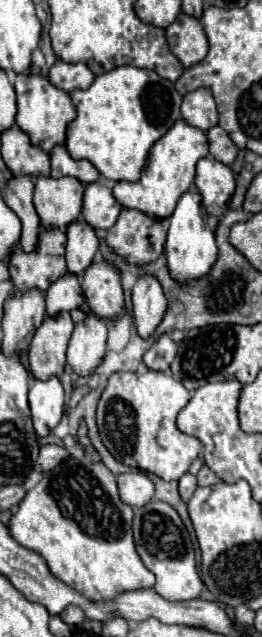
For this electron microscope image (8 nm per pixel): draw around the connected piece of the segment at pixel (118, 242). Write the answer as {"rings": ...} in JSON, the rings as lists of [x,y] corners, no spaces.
{"rings":[[[124,208],[106,234],[106,244],[130,264],[150,264],[164,254],[166,232],[160,220]]]}

